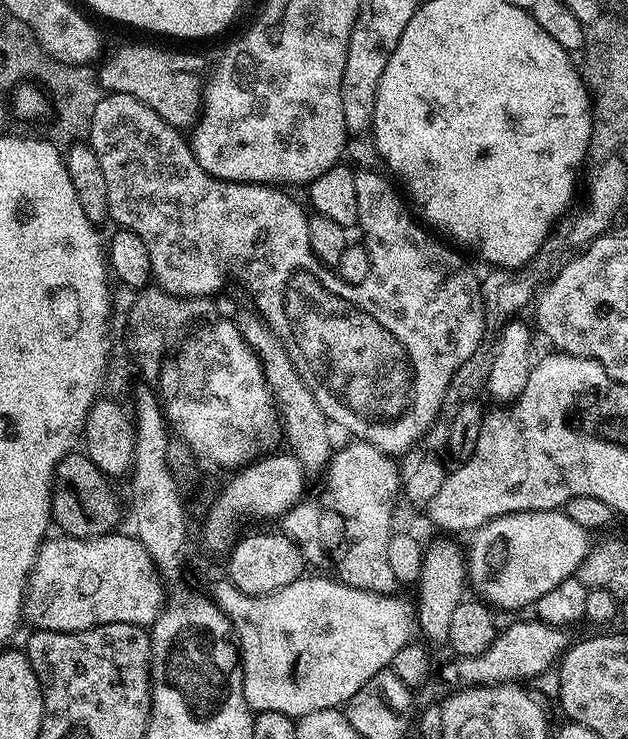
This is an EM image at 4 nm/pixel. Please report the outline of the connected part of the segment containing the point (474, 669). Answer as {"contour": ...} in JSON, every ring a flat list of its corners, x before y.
{"contour":[[539,618,520,620,509,628,501,627,494,642,482,654,473,656,456,656,441,670,440,676,456,690,482,688,492,684,515,684,517,682,535,681,537,676,549,671,568,651,570,639,564,628,546,624]]}

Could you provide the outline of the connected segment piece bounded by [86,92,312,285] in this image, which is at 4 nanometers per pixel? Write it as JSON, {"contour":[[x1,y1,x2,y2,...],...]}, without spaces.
{"contour":[[109,92,104,94,94,109,92,124,86,133,87,139,92,145,94,154,98,154,98,162,102,162,102,174,106,177,106,202,108,203,108,216,121,229,138,234,142,242,146,242,146,251,150,254,150,266,153,277,158,278,159,283,172,284,172,272,185,272,200,261,200,254,196,246,190,246,194,242,186,240,186,218,192,214,192,218,200,216,202,208,264,208,262,212,268,212,270,216,268,226,272,230,288,230,288,242,282,246,282,256,290,256,296,262,296,252,300,252,302,262,310,262,312,247,310,246,310,234,308,233,307,211,300,209,296,200,287,196,287,191,276,186,266,184,234,184,230,180,217,180,196,161,192,152,191,143,182,137,181,129,167,124,150,106,138,102,130,94,118,94]]}

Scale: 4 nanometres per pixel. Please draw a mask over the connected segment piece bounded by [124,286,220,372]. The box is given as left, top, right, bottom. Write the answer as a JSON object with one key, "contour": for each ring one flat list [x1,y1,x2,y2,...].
{"contour":[[160,286,143,288,135,296,128,312,128,330,124,332,124,339,133,363,140,372,148,372,156,367,159,369,161,354,181,343,188,324,204,318,214,322,220,316,215,299,211,297,179,297,170,295]]}

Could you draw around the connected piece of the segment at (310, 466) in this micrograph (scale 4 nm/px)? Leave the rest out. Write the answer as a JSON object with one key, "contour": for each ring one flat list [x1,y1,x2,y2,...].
{"contour":[[250,310,250,312,235,313,234,319,236,325,240,327,242,338,260,360,268,390,272,393,275,411,278,416,280,412,281,418,284,419,284,436,288,439,287,447,300,459,305,473,312,474,316,471,319,473,327,469,334,451,334,443,332,444,331,438,328,437,330,421,322,410,322,406,318,406,309,381,304,380,302,374,298,374,290,354,284,348,284,343,276,337,271,325,262,315]]}

